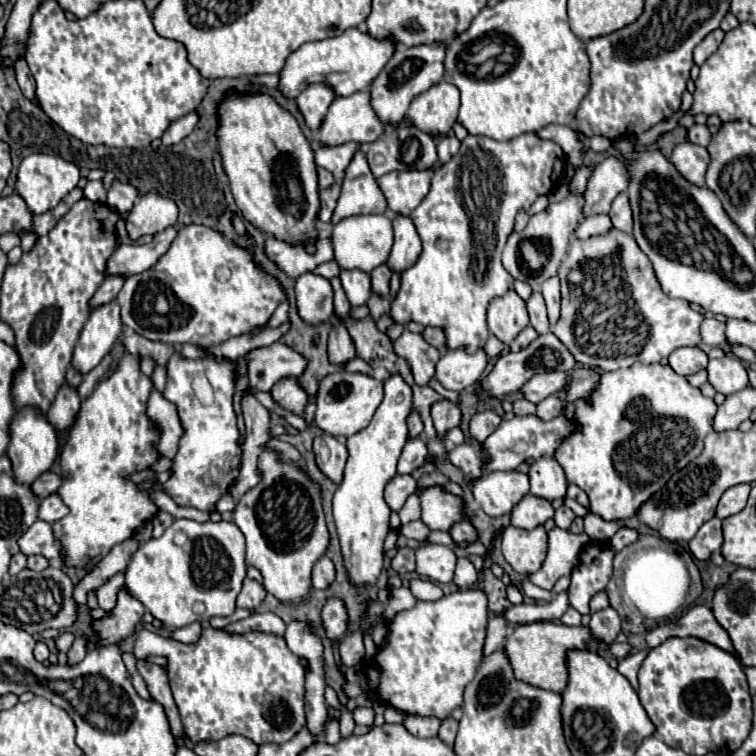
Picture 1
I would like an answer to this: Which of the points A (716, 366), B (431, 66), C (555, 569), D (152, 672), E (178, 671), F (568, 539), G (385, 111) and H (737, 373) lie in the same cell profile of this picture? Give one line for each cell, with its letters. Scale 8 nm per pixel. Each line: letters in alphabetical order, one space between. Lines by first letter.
A H
B G
C F
D
E

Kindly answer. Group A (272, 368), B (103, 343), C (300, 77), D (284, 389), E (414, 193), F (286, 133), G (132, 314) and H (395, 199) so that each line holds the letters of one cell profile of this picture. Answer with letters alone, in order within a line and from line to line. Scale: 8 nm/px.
A
B
C
D
E H
F
G

